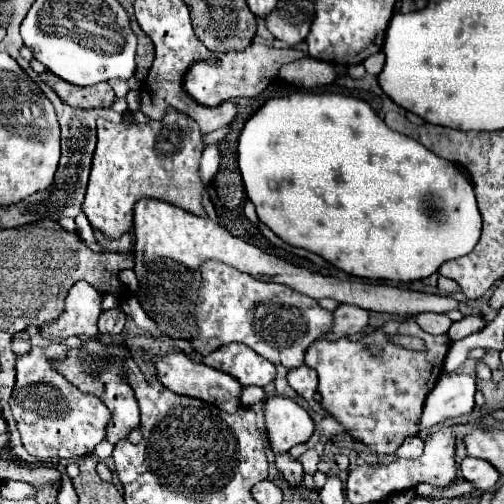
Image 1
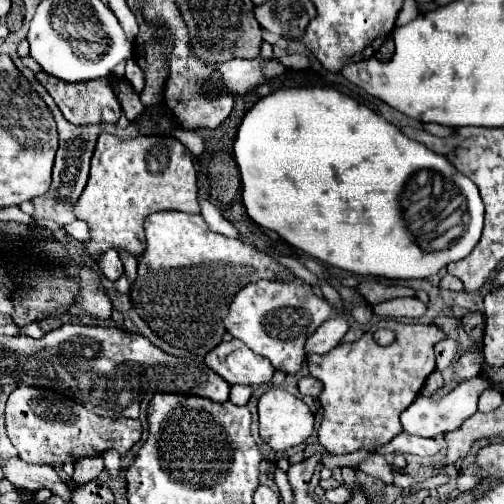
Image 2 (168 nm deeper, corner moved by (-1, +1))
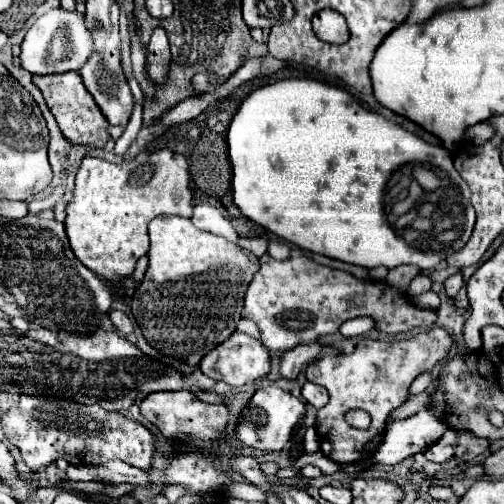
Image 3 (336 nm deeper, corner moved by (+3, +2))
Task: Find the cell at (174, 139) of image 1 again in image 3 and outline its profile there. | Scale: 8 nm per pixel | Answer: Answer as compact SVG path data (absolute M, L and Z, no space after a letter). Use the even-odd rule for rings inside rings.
M168 149L146 153L114 165L96 157L84 157L74 197L68 203L66 235L74 255L96 275L120 287L120 279L134 273L136 261L148 253L148 223L158 215L192 217L188 161Z

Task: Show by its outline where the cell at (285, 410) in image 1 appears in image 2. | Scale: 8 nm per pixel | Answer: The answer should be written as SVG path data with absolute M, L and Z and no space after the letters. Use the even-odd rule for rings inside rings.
M268 390L258 400L258 416L260 416L260 438L276 452L284 452L296 444L302 444L314 432L314 414L310 408L296 396L286 390Z

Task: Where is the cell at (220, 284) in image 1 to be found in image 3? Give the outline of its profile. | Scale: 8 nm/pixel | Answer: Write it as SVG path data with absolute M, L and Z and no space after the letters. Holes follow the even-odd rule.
M292 249L284 261L276 261L266 253L260 257L260 271L246 291L242 317L256 321L262 333L262 345L270 351L288 351L296 345L318 341L324 335L336 333L344 321L360 315L372 317L374 327L390 335L406 333L414 327L430 327L438 319L434 309L414 305L406 293L384 283L358 279L346 271L318 265L304 257L300 249Z

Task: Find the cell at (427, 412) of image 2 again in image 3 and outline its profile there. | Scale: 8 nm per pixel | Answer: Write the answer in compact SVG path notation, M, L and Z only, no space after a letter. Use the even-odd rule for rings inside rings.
M428 409L418 411L416 415L402 421L394 421L386 427L382 445L374 453L372 461L382 465L396 465L416 453L426 451L446 431L448 425L438 421Z

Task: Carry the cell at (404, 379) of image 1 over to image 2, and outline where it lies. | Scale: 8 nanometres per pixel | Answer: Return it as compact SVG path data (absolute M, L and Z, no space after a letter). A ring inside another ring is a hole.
M380 320L358 342L342 342L328 354L310 354L308 368L324 388L318 402L324 410L320 426L320 444L332 454L348 454L356 450L376 450L402 432L400 414L416 400L426 378L434 372L434 344L444 340L434 324L402 324L396 320ZM378 328L392 328L396 342L378 346L372 334Z

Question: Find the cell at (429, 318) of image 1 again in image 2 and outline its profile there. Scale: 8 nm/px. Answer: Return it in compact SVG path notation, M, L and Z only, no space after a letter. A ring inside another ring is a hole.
M394 298L378 304L374 310L378 316L386 318L422 318L426 314L426 304L418 298Z

